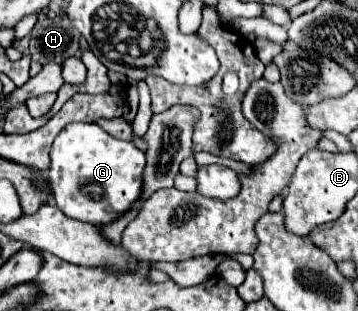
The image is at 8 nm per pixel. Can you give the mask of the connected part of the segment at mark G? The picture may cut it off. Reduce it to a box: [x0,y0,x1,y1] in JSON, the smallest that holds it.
[47,122,145,224]

